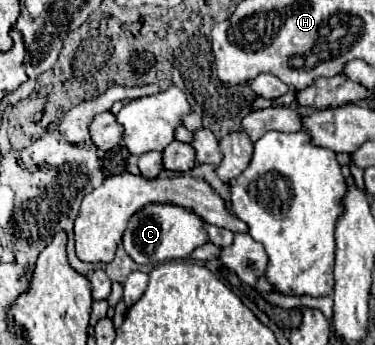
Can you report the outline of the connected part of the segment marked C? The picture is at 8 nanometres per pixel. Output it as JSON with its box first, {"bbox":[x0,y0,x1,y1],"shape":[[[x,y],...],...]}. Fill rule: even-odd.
{"bbox":[122,205,208,263],"shape":[[[148,205],[136,215],[130,217],[128,227],[122,235],[124,251],[136,261],[136,263],[164,263],[172,259],[186,259],[190,253],[204,245],[208,241],[206,231],[202,229],[202,219],[192,213],[190,209],[176,207],[176,205]]]}

